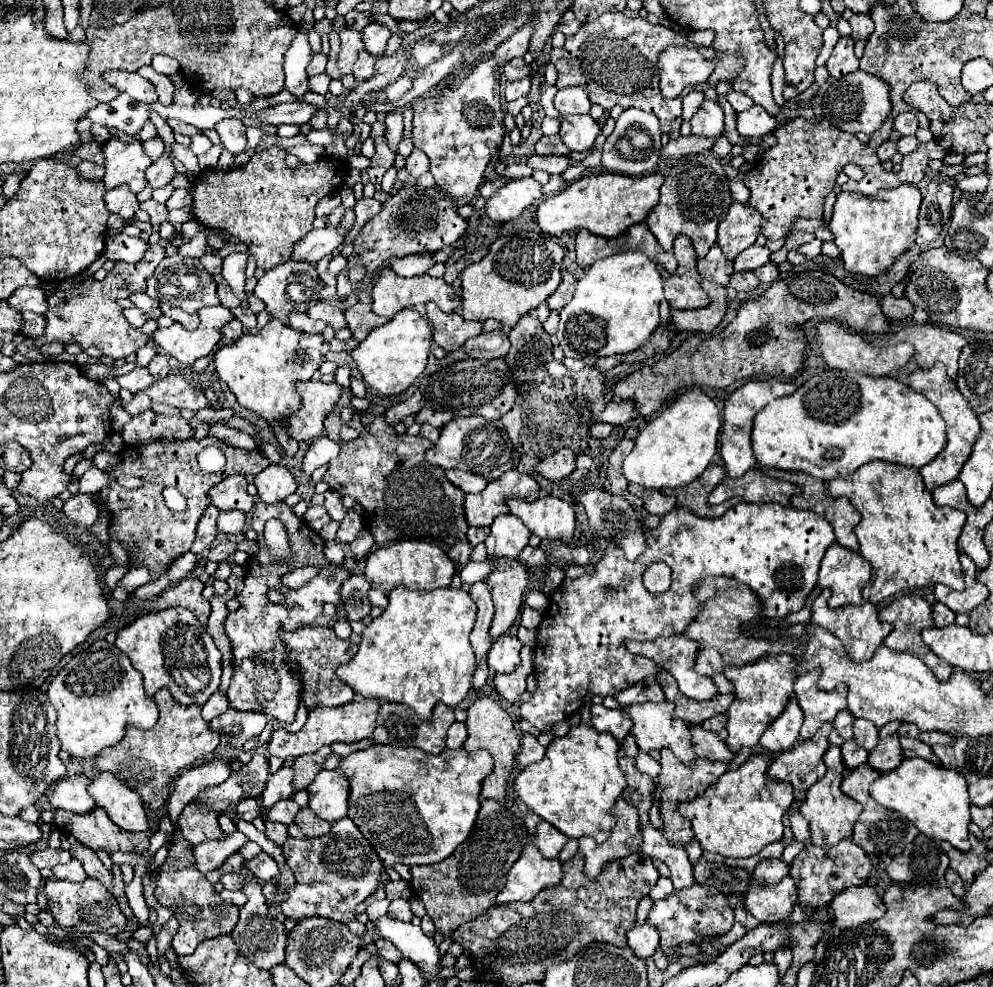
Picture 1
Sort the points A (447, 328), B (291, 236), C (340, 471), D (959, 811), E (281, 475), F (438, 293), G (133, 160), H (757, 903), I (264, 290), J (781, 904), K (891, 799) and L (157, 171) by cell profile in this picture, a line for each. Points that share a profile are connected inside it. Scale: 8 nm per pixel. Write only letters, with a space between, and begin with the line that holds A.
A
B
C
D K
E
F
G
H J
I
L

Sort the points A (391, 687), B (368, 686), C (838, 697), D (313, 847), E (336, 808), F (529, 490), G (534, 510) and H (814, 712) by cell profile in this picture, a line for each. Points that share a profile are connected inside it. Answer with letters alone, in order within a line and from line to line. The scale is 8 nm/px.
A B
C H
D
E
F
G

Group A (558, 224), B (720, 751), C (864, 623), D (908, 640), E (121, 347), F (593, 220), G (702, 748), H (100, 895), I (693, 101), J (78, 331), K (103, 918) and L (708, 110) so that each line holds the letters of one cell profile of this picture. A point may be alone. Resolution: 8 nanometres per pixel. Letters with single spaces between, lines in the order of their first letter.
A F
B G
C
D
E J
H K
I
L

